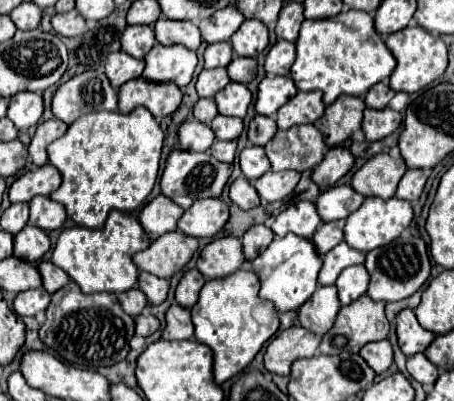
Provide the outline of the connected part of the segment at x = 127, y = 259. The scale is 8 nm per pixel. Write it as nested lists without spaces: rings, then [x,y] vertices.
[[[111,210],[107,222],[99,230],[91,228],[65,228],[53,248],[51,260],[67,272],[67,276],[79,284],[83,294],[93,292],[125,292],[131,290],[137,284],[139,270],[133,264],[131,256],[143,248],[147,248],[149,242],[145,238],[145,232],[137,218],[130,213]]]

